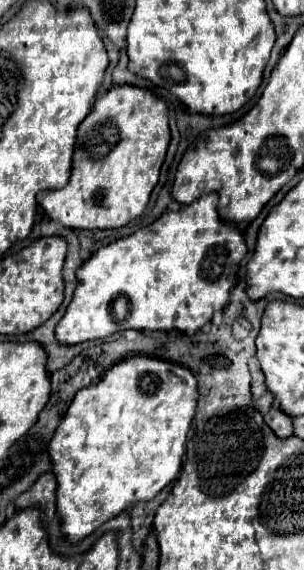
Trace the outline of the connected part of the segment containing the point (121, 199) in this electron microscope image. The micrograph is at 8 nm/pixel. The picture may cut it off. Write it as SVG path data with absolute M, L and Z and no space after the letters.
M117 85L97 99L91 113L79 125L77 139L79 141L73 155L73 171L69 183L63 189L41 191L37 197L47 215L63 227L71 229L115 229L139 217L145 211L149 195L159 181L159 171L171 141L167 105L143 87Z

